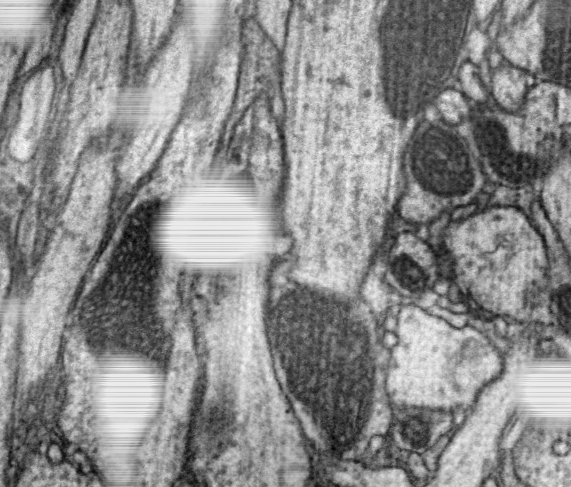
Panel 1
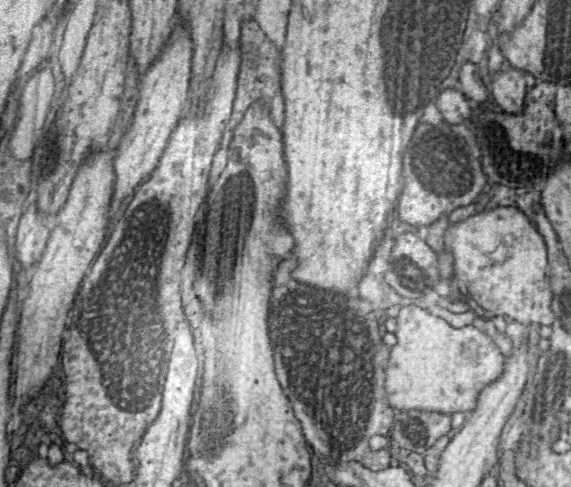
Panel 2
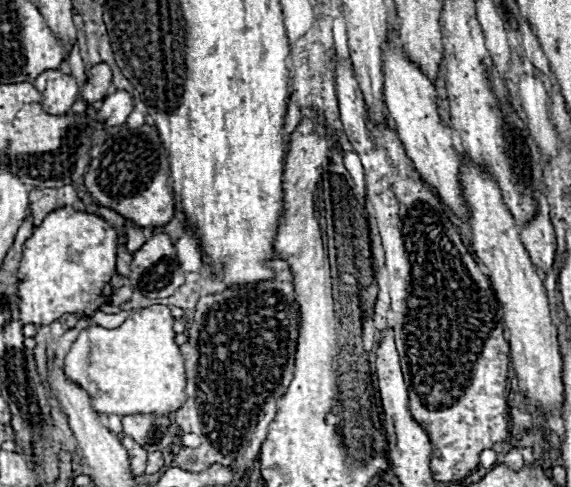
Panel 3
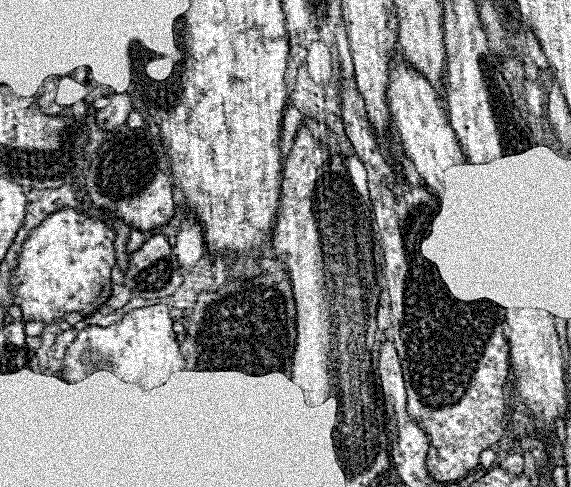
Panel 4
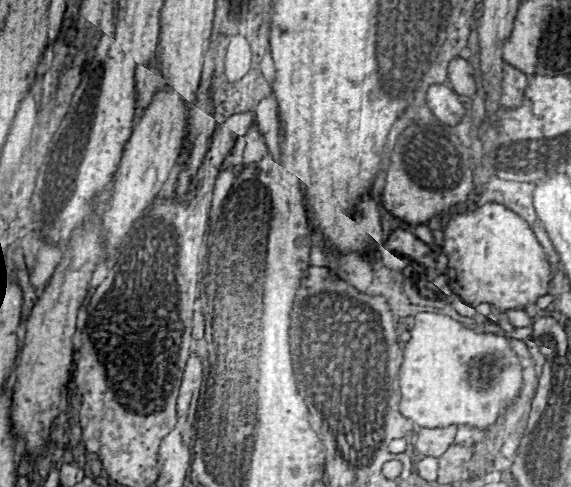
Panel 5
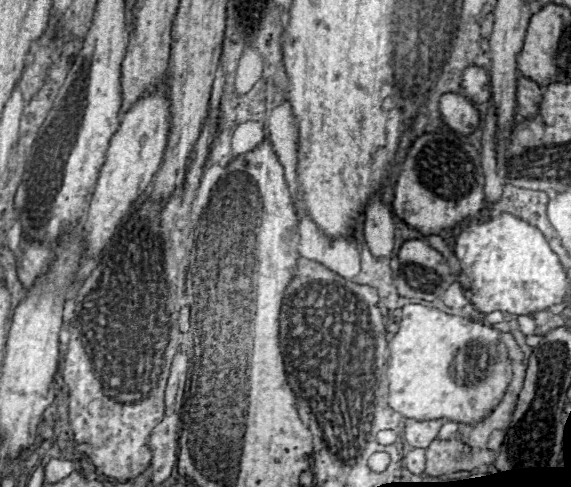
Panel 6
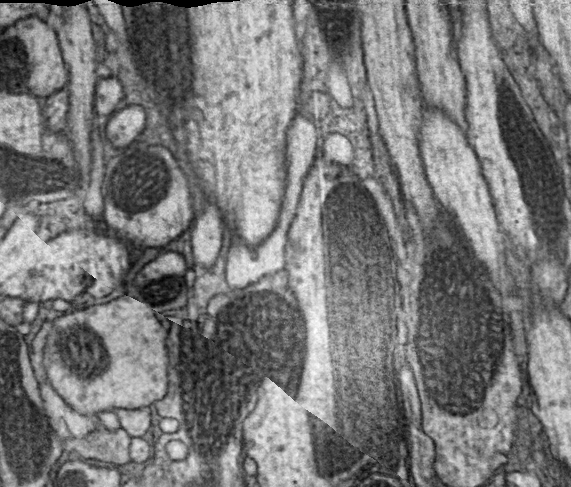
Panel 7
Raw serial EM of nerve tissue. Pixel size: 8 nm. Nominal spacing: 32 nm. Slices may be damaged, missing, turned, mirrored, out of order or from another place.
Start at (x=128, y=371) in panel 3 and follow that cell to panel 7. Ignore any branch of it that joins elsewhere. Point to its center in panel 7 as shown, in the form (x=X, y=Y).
(x=133, y=340)

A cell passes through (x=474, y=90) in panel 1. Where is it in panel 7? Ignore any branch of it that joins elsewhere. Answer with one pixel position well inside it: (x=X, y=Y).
(x=108, y=94)

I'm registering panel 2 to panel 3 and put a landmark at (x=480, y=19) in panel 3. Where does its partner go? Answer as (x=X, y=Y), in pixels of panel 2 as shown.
(x=90, y=19)

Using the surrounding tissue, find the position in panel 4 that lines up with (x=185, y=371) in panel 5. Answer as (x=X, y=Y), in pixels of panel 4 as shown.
(x=397, y=363)

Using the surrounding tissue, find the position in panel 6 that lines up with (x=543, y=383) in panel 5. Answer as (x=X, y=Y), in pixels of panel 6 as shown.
(x=531, y=375)

